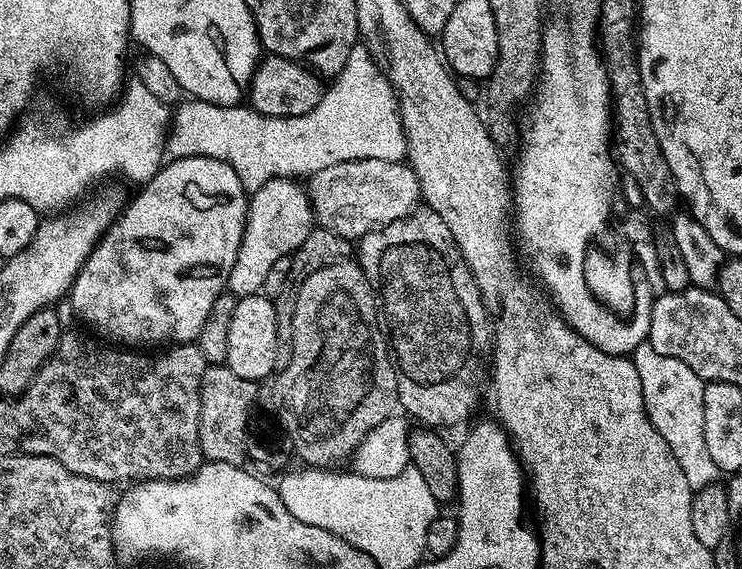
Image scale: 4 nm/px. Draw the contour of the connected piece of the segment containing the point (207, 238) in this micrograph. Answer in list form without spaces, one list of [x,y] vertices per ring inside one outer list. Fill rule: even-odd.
[[[191,156],[181,160],[168,160],[161,167],[154,178],[143,185],[144,188],[136,197],[127,201],[126,207],[121,211],[115,225],[104,233],[103,239],[96,245],[91,258],[84,264],[84,268],[76,276],[72,283],[70,301],[72,308],[92,328],[101,332],[101,337],[115,342],[120,346],[148,346],[144,344],[164,344],[160,346],[175,346],[178,344],[190,344],[199,341],[200,331],[206,325],[207,316],[215,299],[225,291],[228,283],[228,275],[238,258],[238,252],[244,238],[244,224],[248,221],[249,193],[238,174],[225,160],[215,160],[209,156]]]

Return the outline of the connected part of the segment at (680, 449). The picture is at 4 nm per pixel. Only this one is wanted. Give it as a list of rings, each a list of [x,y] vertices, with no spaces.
[[[647,342],[639,344],[635,352],[631,353],[630,358],[638,370],[638,382],[642,384],[642,398],[644,399],[646,414],[650,418],[654,430],[658,430],[658,434],[662,434],[662,438],[666,440],[666,446],[670,446],[670,454],[674,454],[678,466],[682,466],[682,474],[686,474],[686,482],[690,482],[693,490],[699,490],[717,483],[721,479],[722,473],[718,466],[714,466],[714,458],[710,458],[710,450],[706,450],[706,430],[704,429],[704,419],[702,418],[702,394],[704,393],[705,381],[700,380],[698,374],[694,374],[694,370],[690,370],[690,366],[686,366],[686,362],[682,362],[678,358],[670,358],[666,354],[658,354],[658,350],[654,350]]]

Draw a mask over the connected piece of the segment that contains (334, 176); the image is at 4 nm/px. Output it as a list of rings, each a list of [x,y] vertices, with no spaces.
[[[378,158],[338,162],[338,166],[326,166],[326,170],[318,170],[307,177],[306,191],[312,204],[315,223],[319,227],[334,230],[334,234],[346,237],[349,242],[359,241],[361,236],[376,228],[406,218],[416,211],[422,200],[420,180],[407,162],[386,162]]]

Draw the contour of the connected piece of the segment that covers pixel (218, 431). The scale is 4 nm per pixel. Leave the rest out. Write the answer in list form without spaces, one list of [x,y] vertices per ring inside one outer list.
[[[213,364],[204,371],[200,387],[200,445],[205,461],[243,465],[248,460],[248,423],[260,388],[257,381],[241,378],[223,364]]]

